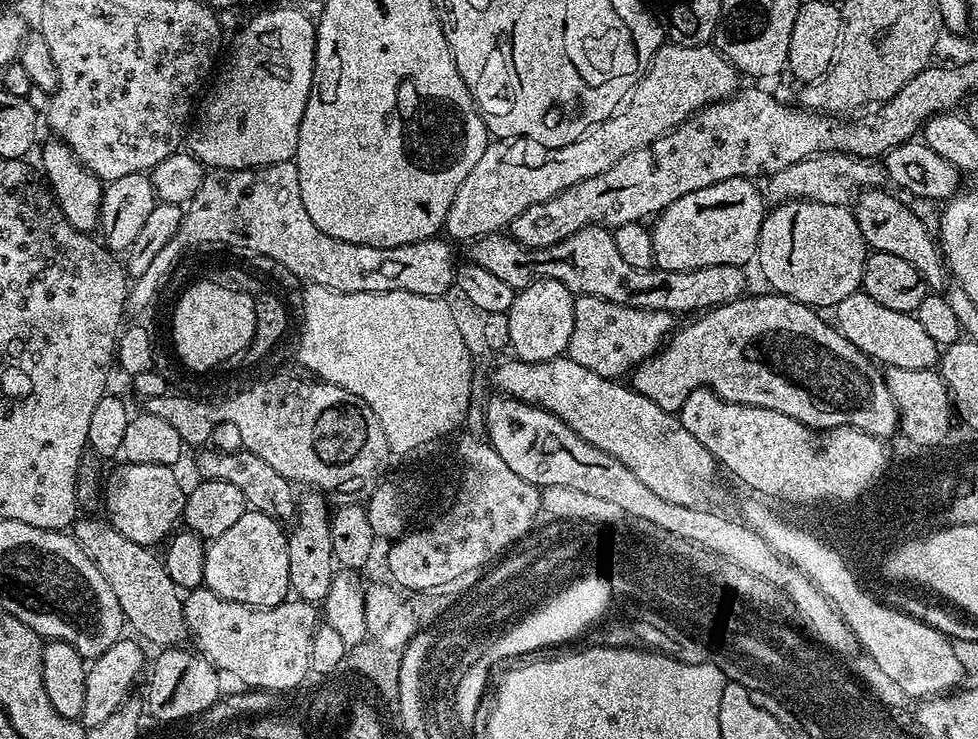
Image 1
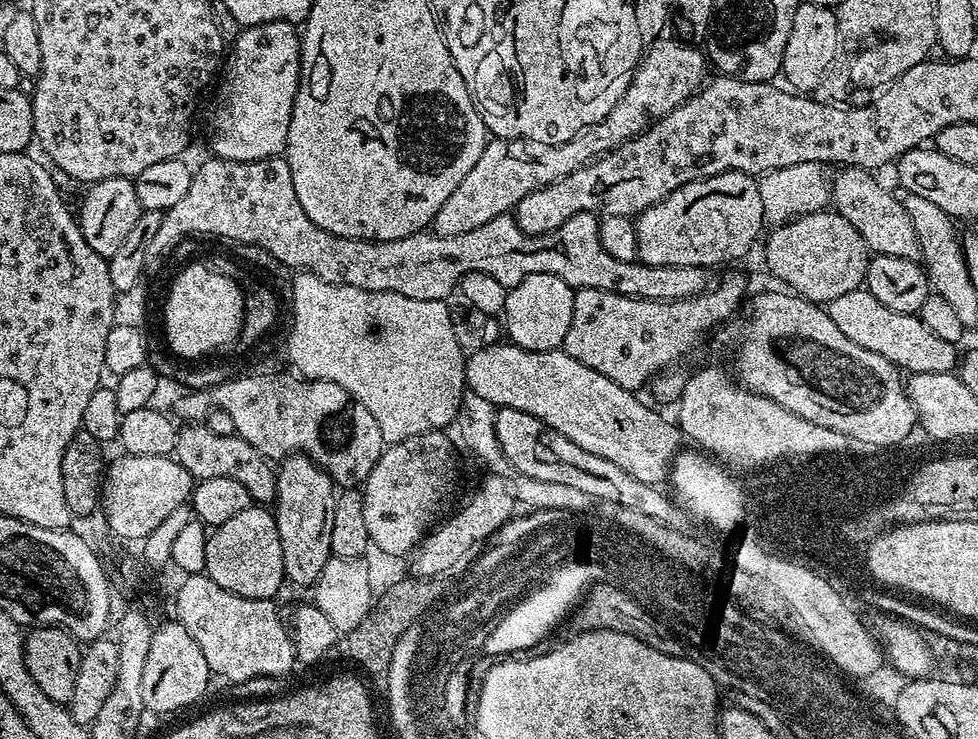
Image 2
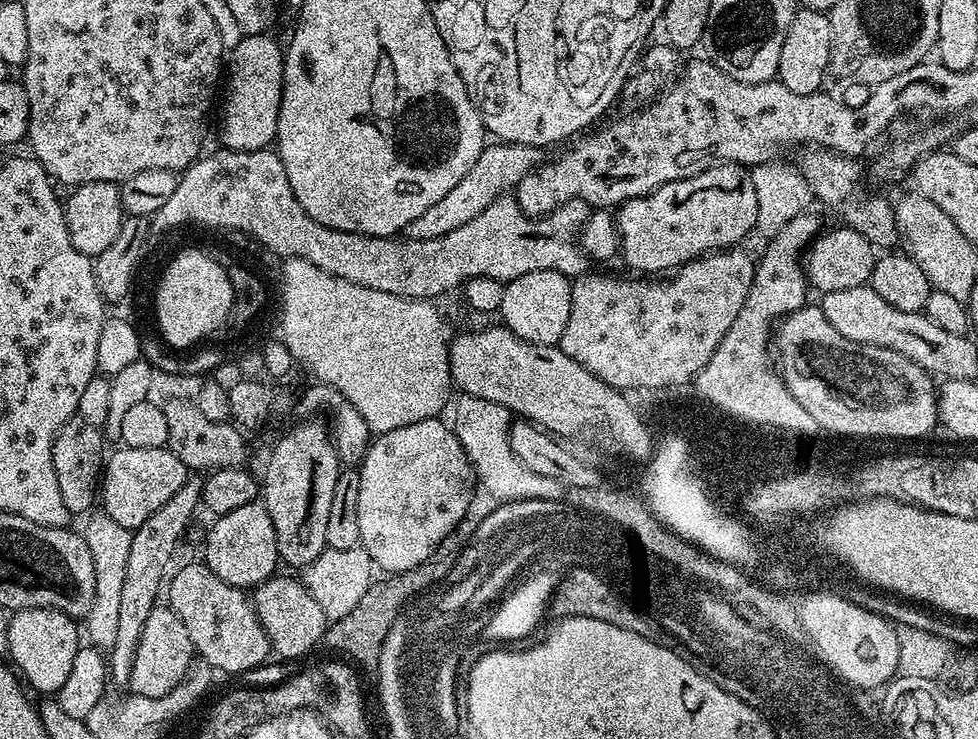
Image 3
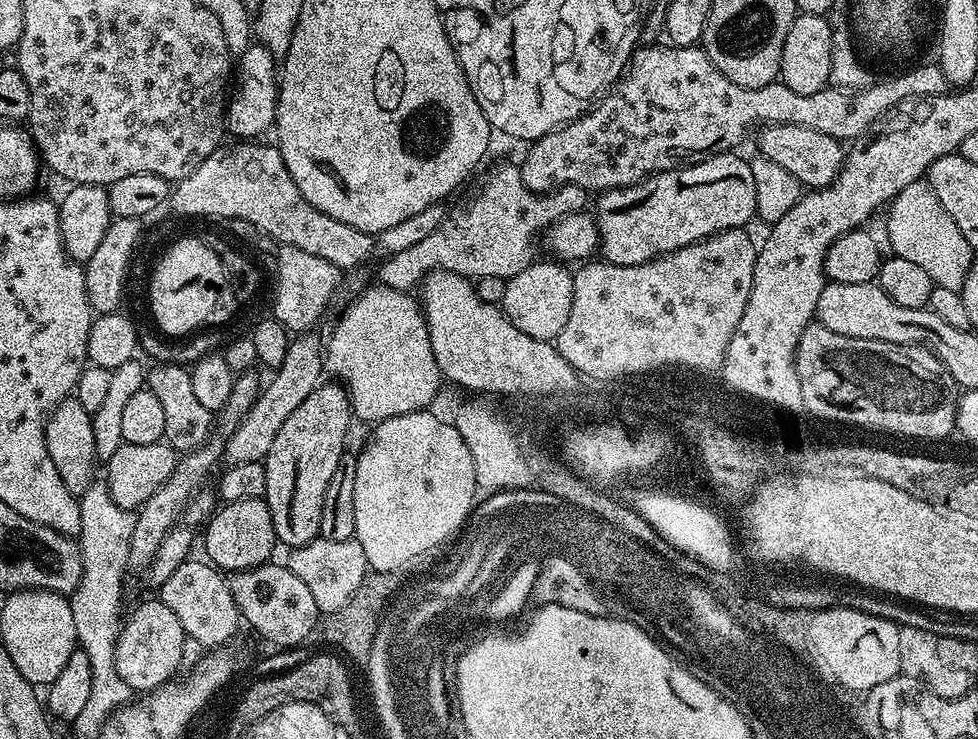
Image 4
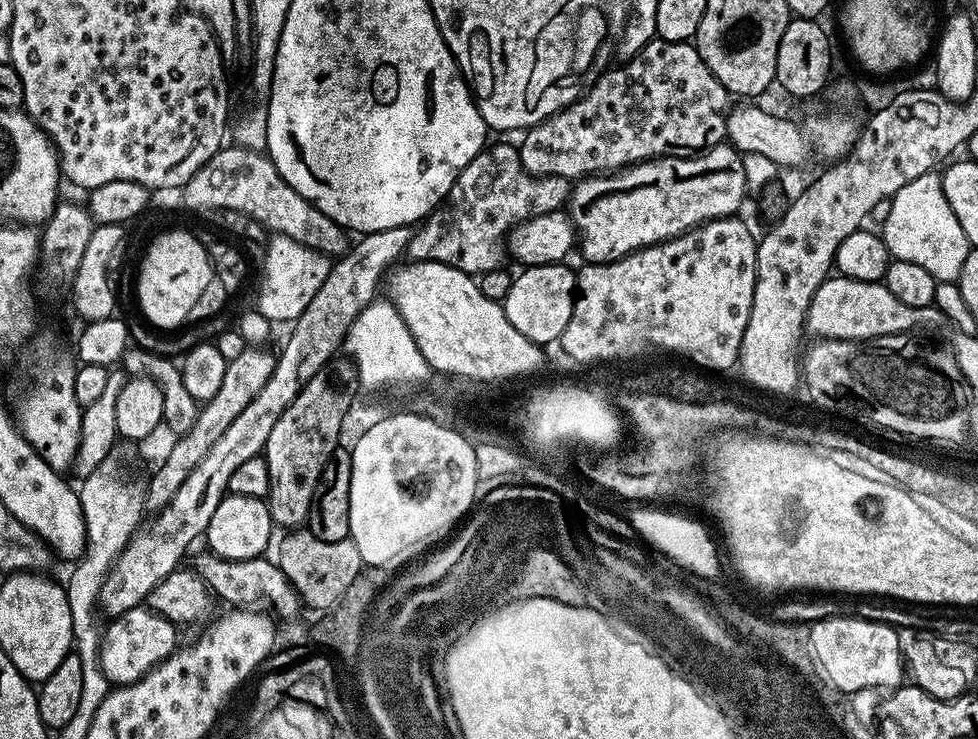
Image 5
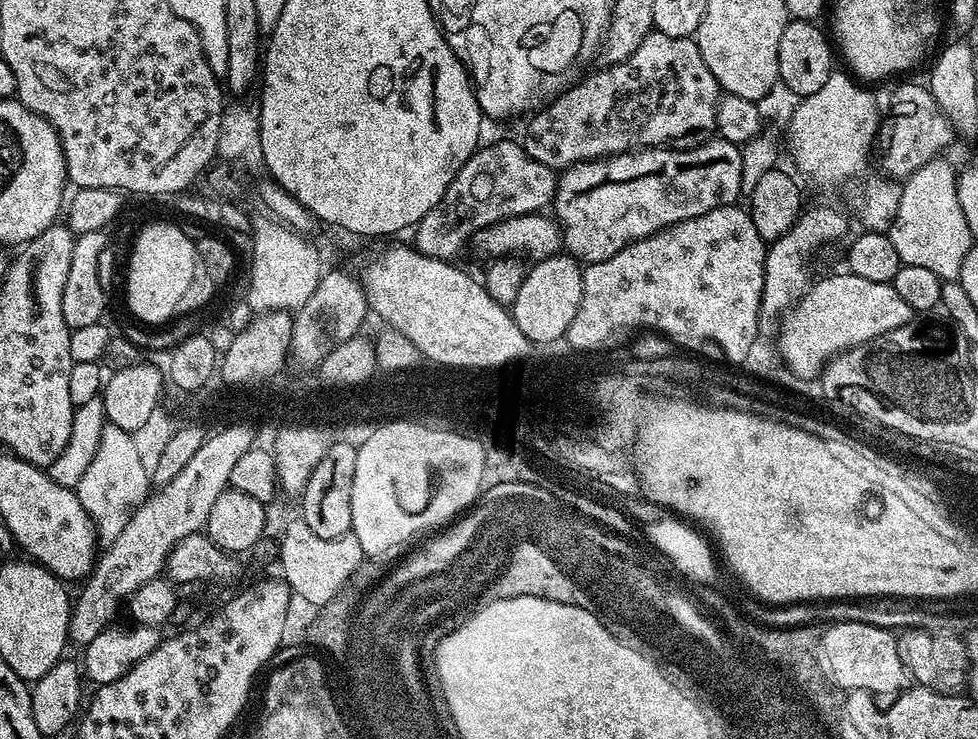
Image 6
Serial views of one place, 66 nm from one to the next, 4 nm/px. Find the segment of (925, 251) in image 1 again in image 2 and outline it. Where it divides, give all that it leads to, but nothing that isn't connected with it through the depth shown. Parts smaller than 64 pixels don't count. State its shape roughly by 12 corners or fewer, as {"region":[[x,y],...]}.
{"region":[[867,168],[831,177],[831,203],[869,253],[921,259],[904,201]]}

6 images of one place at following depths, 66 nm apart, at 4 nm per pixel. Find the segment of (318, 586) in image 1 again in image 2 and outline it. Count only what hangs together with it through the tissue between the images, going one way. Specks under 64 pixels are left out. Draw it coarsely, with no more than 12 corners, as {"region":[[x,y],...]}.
{"region":[[309,456],[276,468],[284,575],[315,585],[332,557],[338,485]]}

